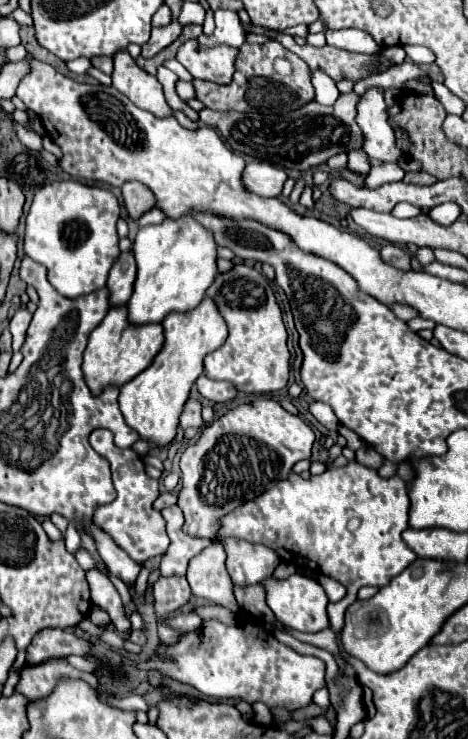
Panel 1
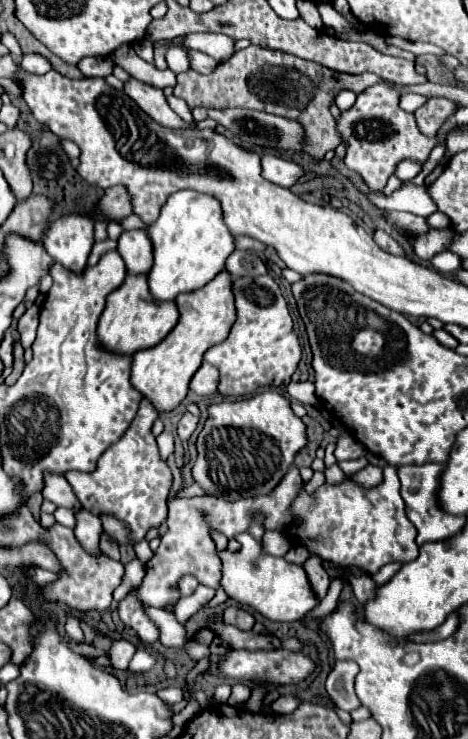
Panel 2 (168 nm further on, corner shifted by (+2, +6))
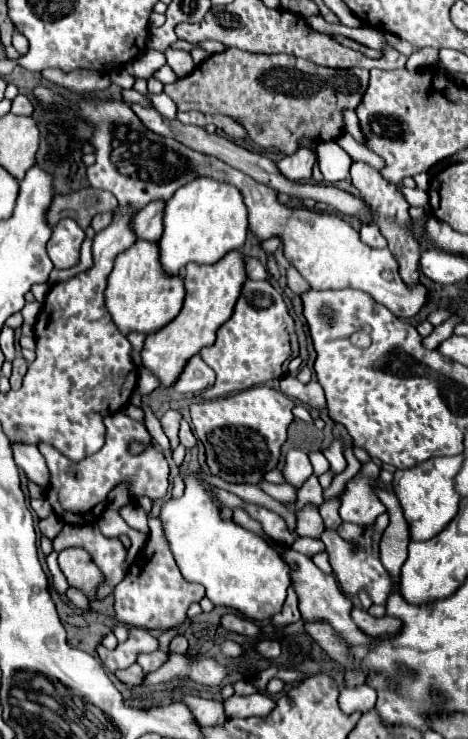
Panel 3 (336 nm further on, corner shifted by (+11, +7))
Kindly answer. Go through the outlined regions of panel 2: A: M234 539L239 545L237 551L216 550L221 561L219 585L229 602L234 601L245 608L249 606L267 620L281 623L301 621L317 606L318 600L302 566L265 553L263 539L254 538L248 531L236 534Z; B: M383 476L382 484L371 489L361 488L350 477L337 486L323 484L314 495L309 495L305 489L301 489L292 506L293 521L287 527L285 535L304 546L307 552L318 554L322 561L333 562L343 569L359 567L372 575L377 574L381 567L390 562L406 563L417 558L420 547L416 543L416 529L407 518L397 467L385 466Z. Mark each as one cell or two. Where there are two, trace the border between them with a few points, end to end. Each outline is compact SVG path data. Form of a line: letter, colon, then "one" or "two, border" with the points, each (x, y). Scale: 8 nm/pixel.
A: one
B: one

